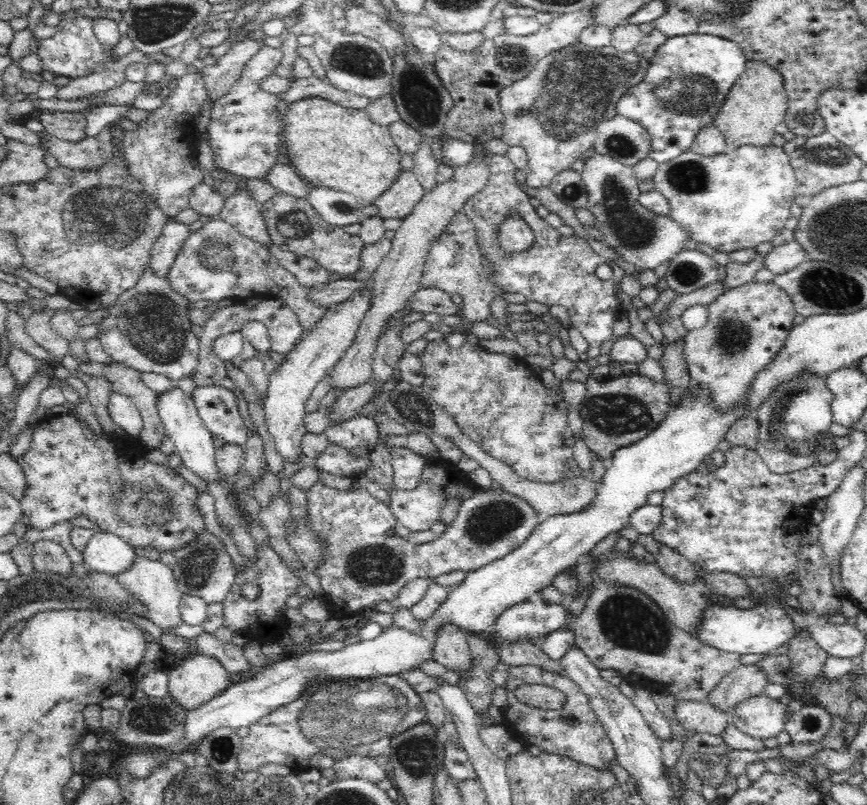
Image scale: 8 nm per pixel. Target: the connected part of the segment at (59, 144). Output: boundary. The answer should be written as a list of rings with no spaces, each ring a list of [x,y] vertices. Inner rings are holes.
[[[104,126],[98,136],[87,137],[74,143],[59,140],[45,131],[37,134],[46,141],[43,148],[46,154],[57,159],[58,164],[71,169],[96,170],[106,160],[110,160],[115,153],[108,126]]]

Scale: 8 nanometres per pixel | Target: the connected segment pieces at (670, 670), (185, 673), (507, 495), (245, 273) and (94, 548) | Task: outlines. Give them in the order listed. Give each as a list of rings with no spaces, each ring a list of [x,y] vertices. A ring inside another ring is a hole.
[[[594,579],[594,589],[580,616],[573,618],[569,612],[566,628],[573,630],[575,646],[581,648],[592,664],[600,670],[613,668],[623,678],[629,679],[634,687],[648,691],[672,694],[676,701],[705,703],[710,692],[720,683],[722,677],[738,668],[740,655],[724,652],[710,645],[700,643],[684,630],[667,620],[664,612],[646,594],[628,586],[606,583]]]
[[[198,652],[184,657],[167,673],[169,696],[189,711],[218,697],[235,681],[218,659]]]
[[[318,482],[307,490],[306,512],[313,538],[319,538],[321,542],[330,545],[324,554],[326,561],[320,562],[315,575],[320,581],[320,588],[324,591],[322,594],[324,602],[330,606],[332,615],[336,615],[340,620],[346,616],[361,615],[364,609],[374,608],[380,602],[394,603],[400,590],[416,578],[432,580],[442,574],[459,570],[474,572],[482,566],[506,557],[506,554],[522,546],[544,518],[523,498],[518,498],[511,492],[485,489],[484,492],[476,492],[460,503],[457,516],[438,538],[426,545],[416,545],[396,533],[391,533],[398,524],[397,518],[391,508],[372,496],[363,484],[356,485],[349,491],[341,491],[330,488],[323,482]]]
[[[218,218],[190,233],[169,267],[167,279],[172,289],[186,297],[190,306],[210,305],[225,298],[282,299],[297,314],[304,331],[313,329],[330,309],[310,302],[307,288],[274,258],[266,246],[247,238],[234,226]]]
[[[96,531],[87,542],[82,556],[88,570],[120,576],[134,564],[136,548],[116,534]]]

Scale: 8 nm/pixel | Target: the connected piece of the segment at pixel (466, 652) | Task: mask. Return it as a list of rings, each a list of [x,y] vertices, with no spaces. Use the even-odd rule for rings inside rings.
[[[444,624],[436,632],[433,646],[433,660],[450,671],[460,673],[470,670],[472,655],[467,636],[454,624]]]

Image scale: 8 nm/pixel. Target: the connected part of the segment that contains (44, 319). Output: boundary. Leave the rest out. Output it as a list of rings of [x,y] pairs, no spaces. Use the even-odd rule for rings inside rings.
[[[52,309],[42,314],[32,313],[32,316],[25,320],[25,331],[34,339],[34,342],[43,346],[50,352],[54,359],[54,365],[61,364],[62,358],[69,354],[69,341],[62,338],[61,334],[56,334],[50,326]]]

